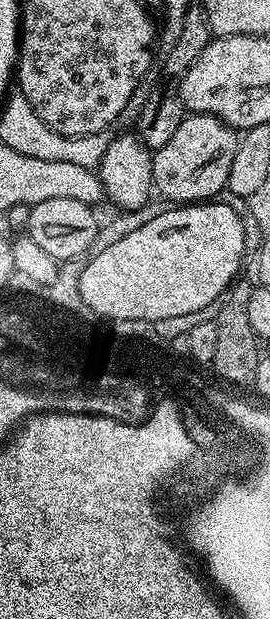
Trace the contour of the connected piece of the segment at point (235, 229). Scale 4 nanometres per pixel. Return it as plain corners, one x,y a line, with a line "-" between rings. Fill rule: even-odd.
213,199
208,203
185,203
180,207
169,207
166,213
157,213
150,221
145,221
141,226
130,228
127,235
119,243
109,247
107,251
90,256
81,271
81,299
100,319
106,322
119,320
149,320
157,321
161,319
174,318
175,315
190,314
191,311
202,310
212,300
222,296
229,286
234,284
237,272
241,269
241,260
245,257
245,225
241,222
241,217
229,205
224,205
221,199

